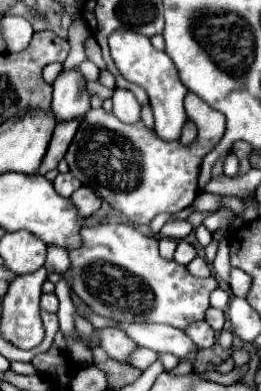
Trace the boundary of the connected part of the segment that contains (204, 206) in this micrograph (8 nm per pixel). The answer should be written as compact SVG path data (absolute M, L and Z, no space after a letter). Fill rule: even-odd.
M198 195L192 203L194 211L215 212L220 207L220 197L218 195Z

